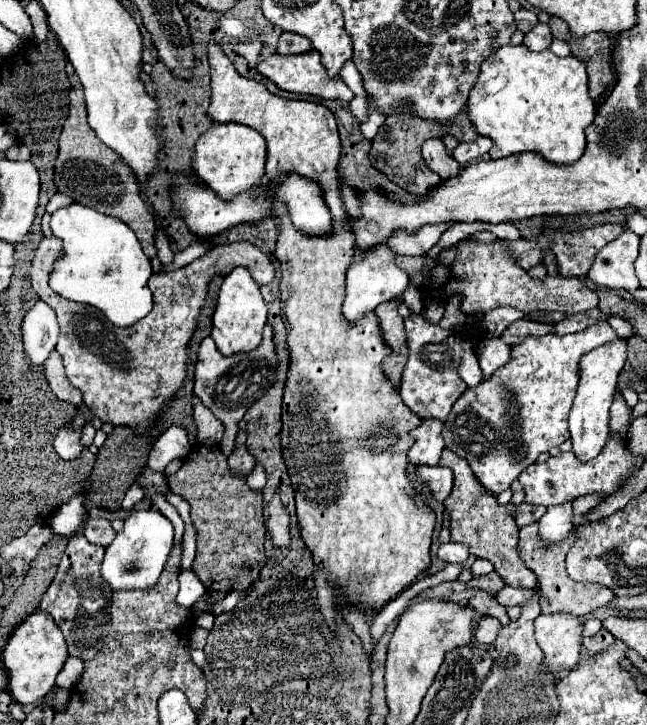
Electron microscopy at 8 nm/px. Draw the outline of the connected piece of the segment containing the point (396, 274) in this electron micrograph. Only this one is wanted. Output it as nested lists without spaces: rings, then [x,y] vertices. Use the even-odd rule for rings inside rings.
[[[379,243],[371,251],[363,251],[363,259],[355,261],[347,271],[347,287],[345,287],[345,303],[343,315],[349,321],[361,319],[365,313],[375,311],[375,307],[383,301],[391,301],[403,295],[407,287],[407,273],[401,267],[395,267],[395,251],[387,247],[387,243]]]

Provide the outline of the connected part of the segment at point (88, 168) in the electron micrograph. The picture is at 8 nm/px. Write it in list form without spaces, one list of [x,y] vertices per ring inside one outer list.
[[[73,87],[69,95],[69,121],[65,121],[61,139],[59,139],[59,157],[55,163],[55,185],[59,193],[65,193],[73,197],[77,203],[97,209],[99,213],[113,215],[121,219],[125,225],[133,229],[137,235],[143,251],[147,257],[155,257],[155,245],[153,245],[153,231],[155,221],[151,211],[145,207],[137,179],[115,151],[111,151],[105,143],[97,139],[97,135],[91,131],[87,123],[85,113],[85,97],[81,87]]]

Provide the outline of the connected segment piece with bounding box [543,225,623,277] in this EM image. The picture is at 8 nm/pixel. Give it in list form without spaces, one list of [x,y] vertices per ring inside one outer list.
[[[597,225],[579,231],[555,231],[543,229],[551,237],[551,247],[557,259],[559,273],[563,277],[585,277],[595,255],[609,241],[623,233],[621,225]]]

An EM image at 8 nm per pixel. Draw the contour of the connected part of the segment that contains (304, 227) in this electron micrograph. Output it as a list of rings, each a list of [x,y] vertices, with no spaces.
[[[287,175],[277,195],[287,205],[289,217],[299,231],[309,235],[327,235],[331,231],[331,213],[317,183],[299,175]]]

